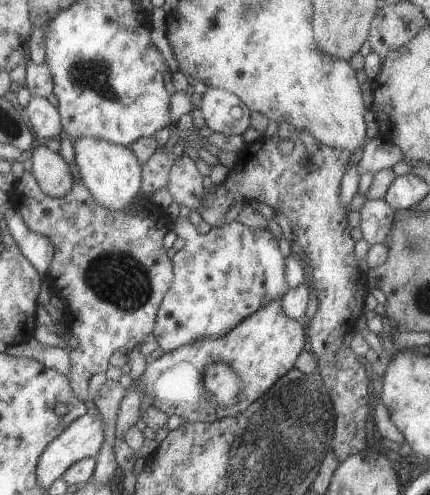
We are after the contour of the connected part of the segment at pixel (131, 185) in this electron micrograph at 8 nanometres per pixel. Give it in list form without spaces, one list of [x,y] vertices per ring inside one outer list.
[[[88,136],[78,138],[73,148],[81,180],[94,199],[111,210],[125,210],[126,206],[130,207],[134,196],[140,191],[142,173],[142,164],[130,147]]]

